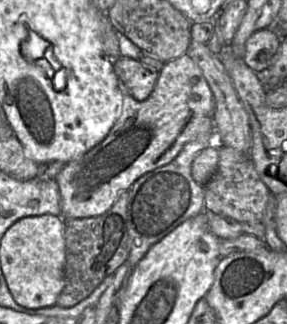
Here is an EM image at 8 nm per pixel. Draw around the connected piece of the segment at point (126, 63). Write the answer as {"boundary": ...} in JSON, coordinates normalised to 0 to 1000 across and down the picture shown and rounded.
{"boundary":[[[418,173],[397,188],[397,219],[449,287],[481,312],[519,299],[554,228],[537,210],[516,210],[488,185],[436,173]]]}

